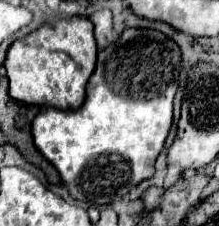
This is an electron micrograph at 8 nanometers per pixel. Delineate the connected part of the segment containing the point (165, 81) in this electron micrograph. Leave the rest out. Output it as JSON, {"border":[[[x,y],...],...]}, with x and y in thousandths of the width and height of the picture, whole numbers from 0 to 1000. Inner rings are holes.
{"border":[[[580,124],[534,186],[443,248],[443,301],[397,363],[388,451],[361,487],[196,478],[151,531],[151,619],[178,673],[260,743],[324,876],[406,912],[489,912],[562,858],[589,858],[644,796],[699,779],[708,699],[753,646],[790,540],[790,425],[808,407],[808,327],[826,301],[817,204],[717,133]]]}

